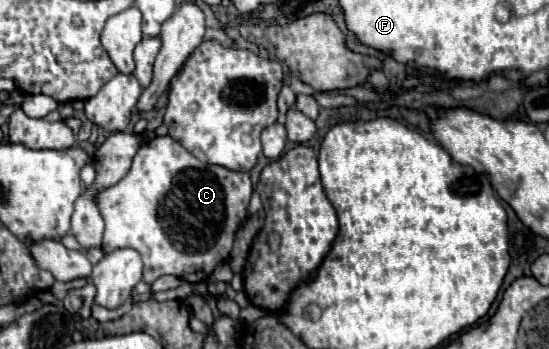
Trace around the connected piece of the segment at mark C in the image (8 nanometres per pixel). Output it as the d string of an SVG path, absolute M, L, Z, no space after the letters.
M154 137L142 143L132 159L130 171L112 187L100 193L100 215L106 223L104 229L104 253L112 253L122 247L136 249L144 261L142 281L152 285L162 275L176 275L188 283L206 281L214 267L230 257L236 229L246 219L248 203L252 195L252 183L248 171L230 171L220 165L206 165L192 157L172 137Z

